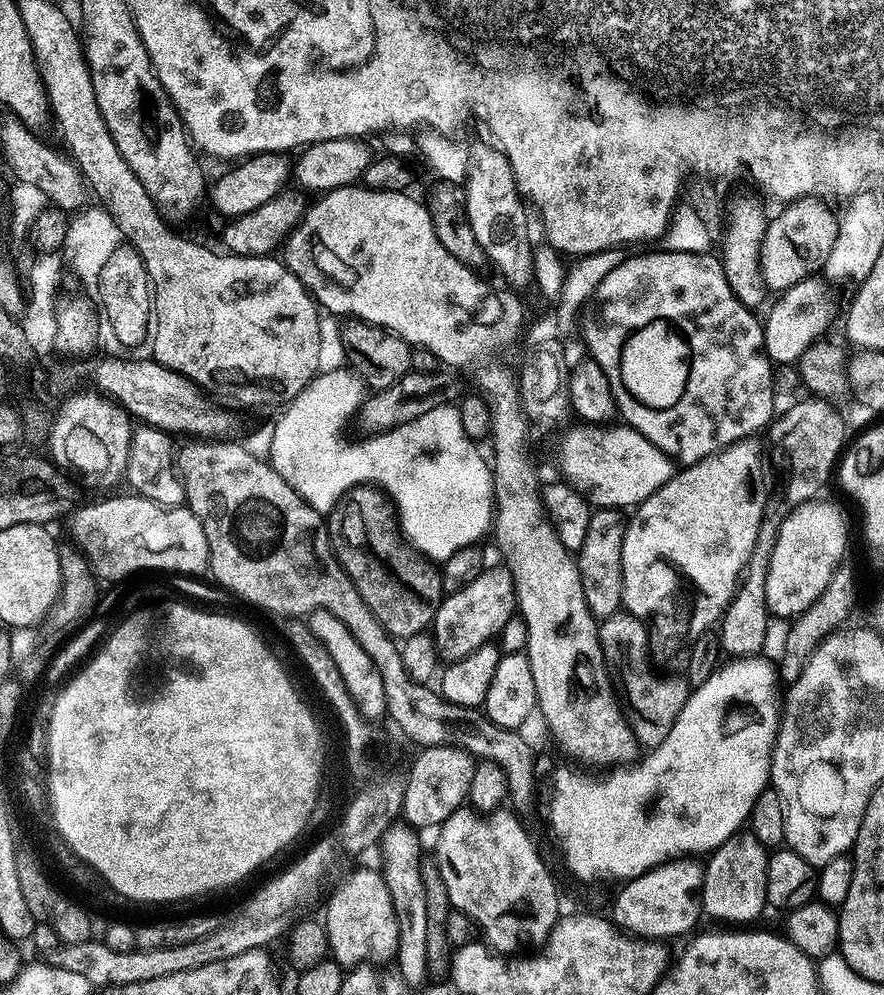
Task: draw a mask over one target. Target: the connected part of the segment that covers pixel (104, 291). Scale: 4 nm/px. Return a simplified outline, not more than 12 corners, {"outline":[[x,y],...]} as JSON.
{"outline":[[131,246],[99,278],[100,304],[124,348],[147,341],[152,281]]}

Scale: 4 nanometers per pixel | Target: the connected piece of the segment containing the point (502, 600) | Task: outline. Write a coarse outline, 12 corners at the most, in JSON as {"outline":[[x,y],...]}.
{"outline":[[508,569],[447,593],[430,635],[445,665],[495,641],[517,611]]}

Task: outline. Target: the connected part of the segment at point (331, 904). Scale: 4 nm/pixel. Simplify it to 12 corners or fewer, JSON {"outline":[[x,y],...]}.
{"outline":[[352,872],[322,923],[341,966],[391,961],[398,922],[383,875]]}

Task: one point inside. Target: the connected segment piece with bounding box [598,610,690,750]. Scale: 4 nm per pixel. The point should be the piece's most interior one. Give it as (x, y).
(651, 703)

